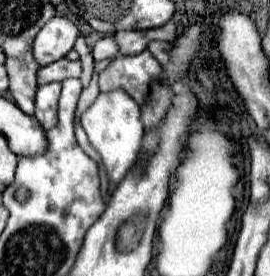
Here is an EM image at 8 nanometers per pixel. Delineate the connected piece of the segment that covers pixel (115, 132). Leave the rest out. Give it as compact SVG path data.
M126 91L100 93L96 101L82 113L82 127L92 147L100 153L108 179L122 181L136 163L136 155L144 135L144 127L140 121L140 105Z

